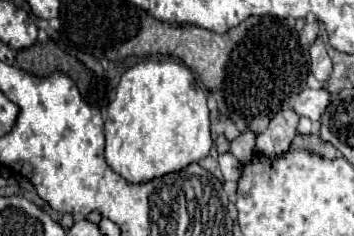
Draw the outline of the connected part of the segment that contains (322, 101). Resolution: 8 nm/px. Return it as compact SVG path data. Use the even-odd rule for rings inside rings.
M305 88L293 102L293 110L299 116L307 116L311 122L319 122L325 108L331 104L331 94L325 88Z

